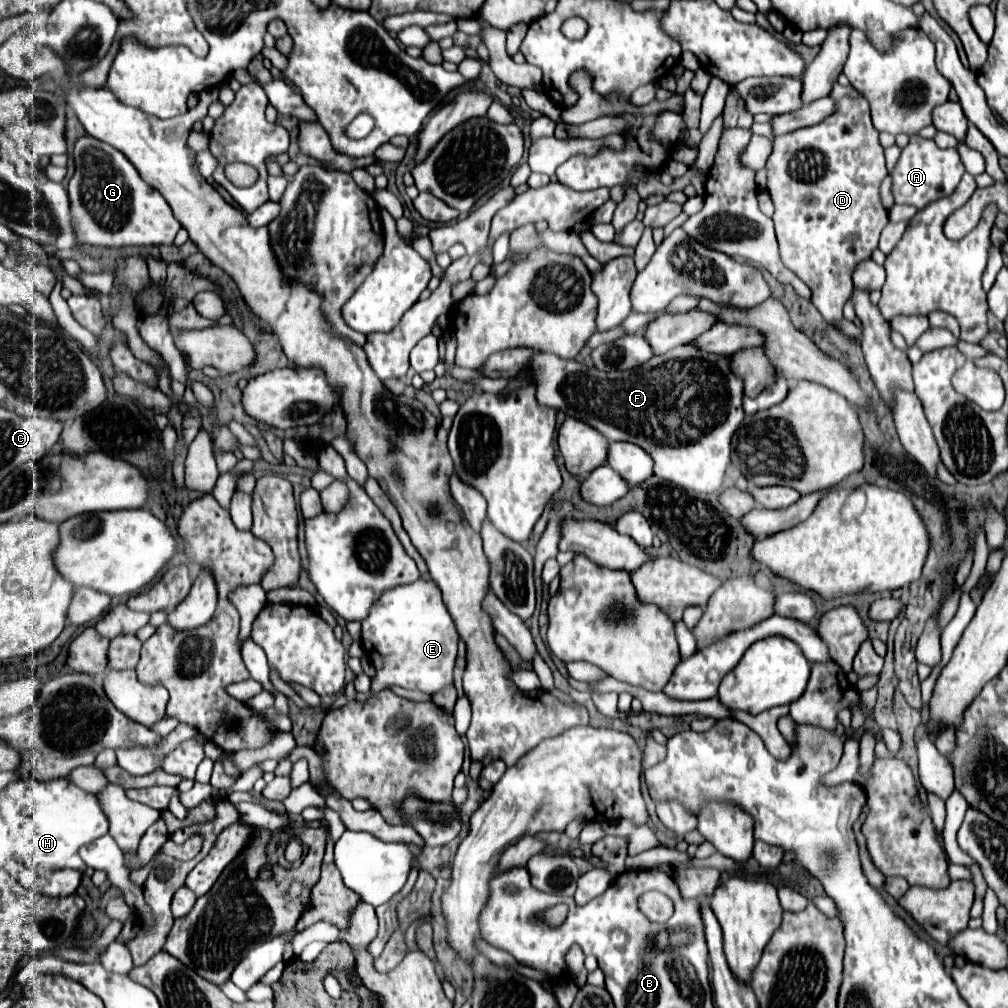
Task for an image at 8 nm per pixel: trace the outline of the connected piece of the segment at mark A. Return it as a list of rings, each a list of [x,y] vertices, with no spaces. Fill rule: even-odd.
[[[918,134],[910,136],[910,142],[906,148],[902,148],[902,154],[890,172],[892,176],[892,194],[898,204],[910,204],[918,210],[922,210],[926,204],[940,200],[944,196],[950,196],[954,188],[958,186],[958,180],[964,174],[964,164],[958,156],[956,148],[942,150],[934,144],[934,140],[926,140]]]

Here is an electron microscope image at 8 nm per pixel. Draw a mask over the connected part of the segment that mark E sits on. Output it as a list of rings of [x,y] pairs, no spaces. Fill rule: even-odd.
[[[420,578],[412,584],[386,590],[372,606],[370,616],[362,620],[362,646],[376,664],[376,676],[368,692],[356,692],[358,702],[394,684],[428,694],[442,690],[452,682],[458,632],[442,602],[440,588],[432,580]]]

